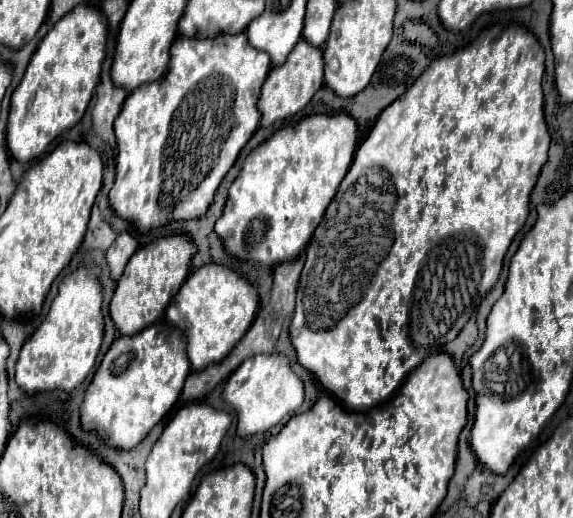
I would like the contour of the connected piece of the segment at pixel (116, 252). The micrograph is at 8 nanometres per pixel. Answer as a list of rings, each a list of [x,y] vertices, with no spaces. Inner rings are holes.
[[[121,233],[115,243],[107,249],[107,263],[111,269],[111,277],[117,281],[129,261],[129,257],[137,251],[137,241],[131,237],[131,233]]]

